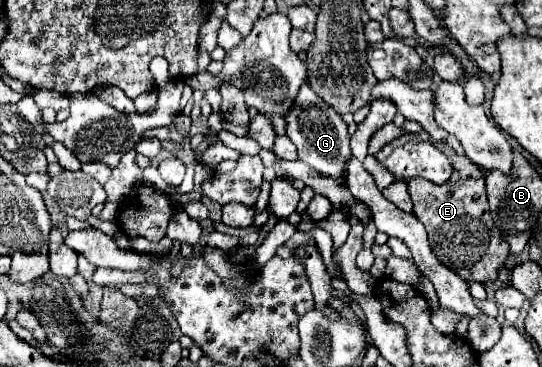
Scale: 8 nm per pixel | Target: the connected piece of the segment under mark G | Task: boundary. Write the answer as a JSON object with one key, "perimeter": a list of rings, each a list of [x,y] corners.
{"perimeter":[[[304,83],[304,87],[300,87],[300,95],[296,95],[296,103],[290,107],[284,119],[286,119],[286,137],[296,145],[298,159],[324,175],[336,177],[342,183],[344,163],[352,155],[348,145],[350,139],[346,135],[346,123],[342,121],[342,117],[324,99],[320,99],[308,83]]]}

